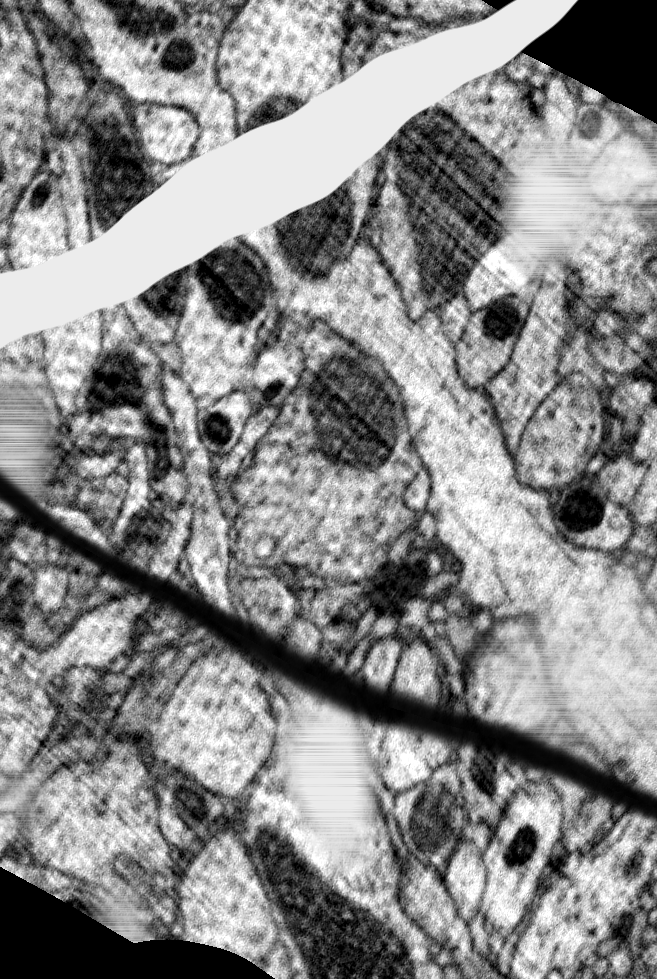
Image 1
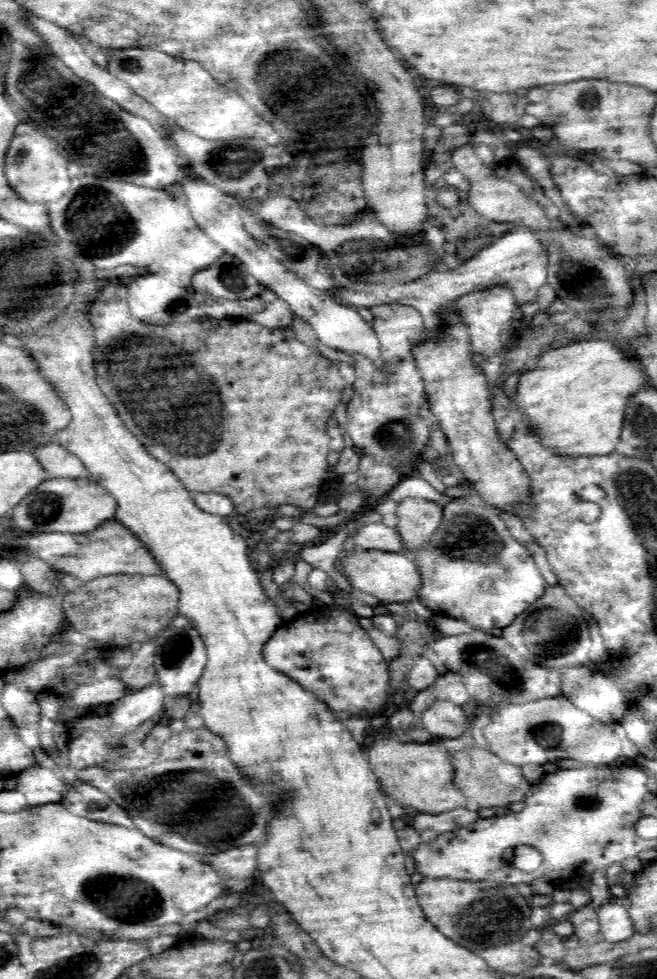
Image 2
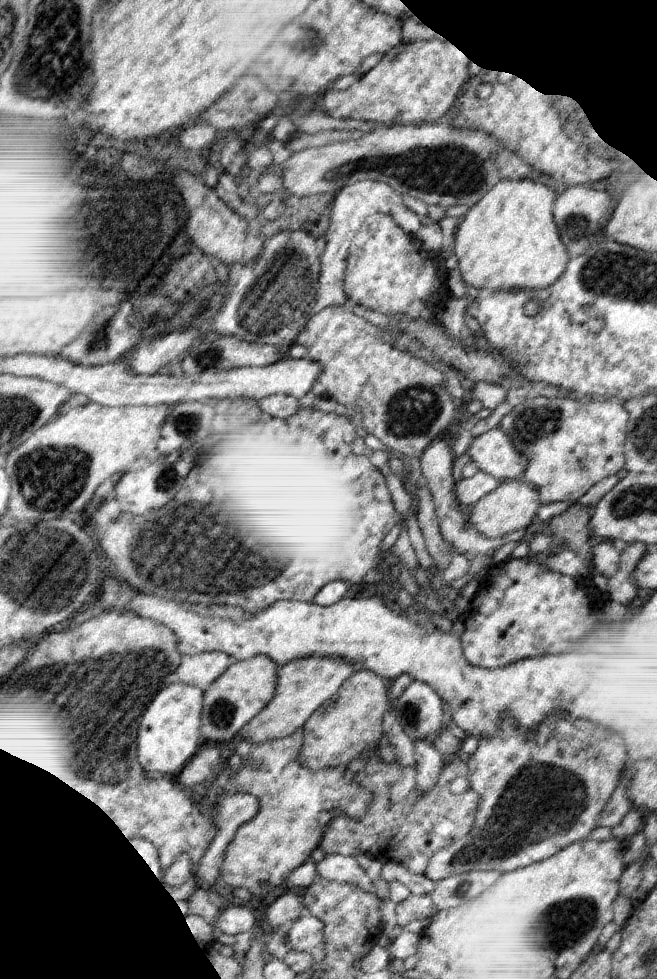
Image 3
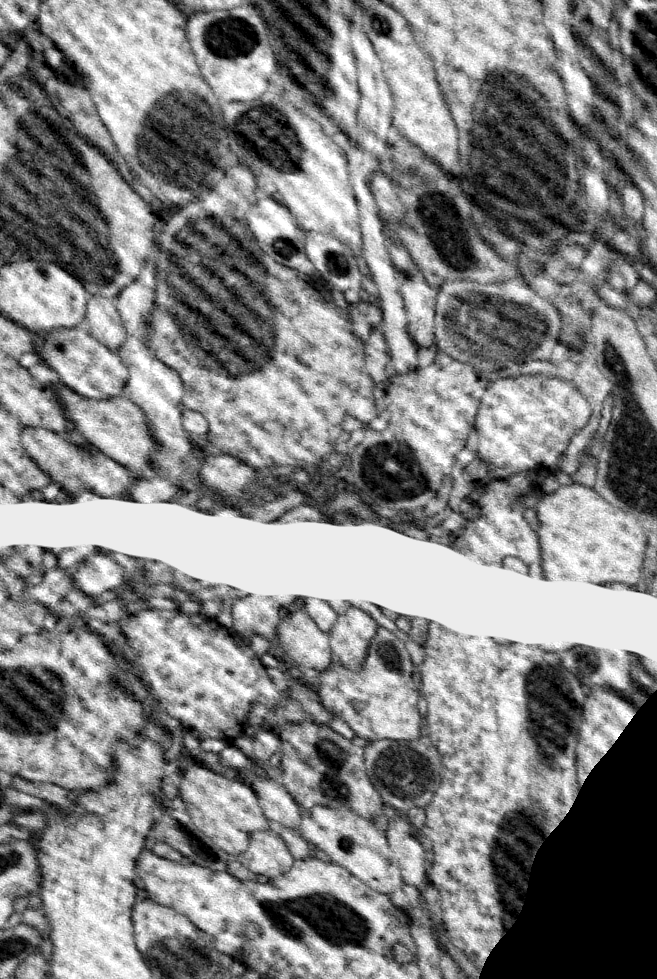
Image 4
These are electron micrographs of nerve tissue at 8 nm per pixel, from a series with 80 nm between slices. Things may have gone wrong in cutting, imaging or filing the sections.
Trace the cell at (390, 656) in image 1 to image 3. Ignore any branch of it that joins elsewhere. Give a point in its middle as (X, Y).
(470, 490)

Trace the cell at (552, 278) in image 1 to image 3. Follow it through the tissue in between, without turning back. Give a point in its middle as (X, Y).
(303, 685)

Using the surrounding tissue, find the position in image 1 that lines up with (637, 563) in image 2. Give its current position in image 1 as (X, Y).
(337, 886)

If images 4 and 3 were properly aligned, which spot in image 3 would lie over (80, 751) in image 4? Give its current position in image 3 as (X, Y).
(594, 747)

